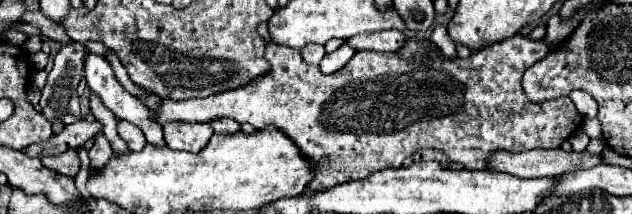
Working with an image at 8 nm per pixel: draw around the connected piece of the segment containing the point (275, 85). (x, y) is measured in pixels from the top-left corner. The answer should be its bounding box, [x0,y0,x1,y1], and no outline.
[151,34,583,192]

